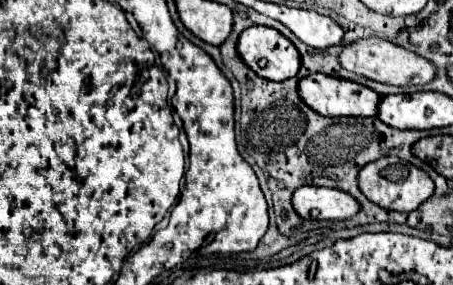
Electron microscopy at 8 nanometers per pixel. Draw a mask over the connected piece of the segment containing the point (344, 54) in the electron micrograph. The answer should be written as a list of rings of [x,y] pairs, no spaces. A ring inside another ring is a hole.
[[[363,37],[363,39],[347,43],[343,47],[343,51],[339,53],[339,63],[347,71],[353,71],[357,75],[363,75],[363,77],[379,81],[379,83],[397,85],[397,87],[425,85],[425,83],[429,83],[429,79],[435,77],[433,63],[429,63],[427,59],[421,59],[419,55],[415,55],[391,41],[379,39],[379,37]]]

